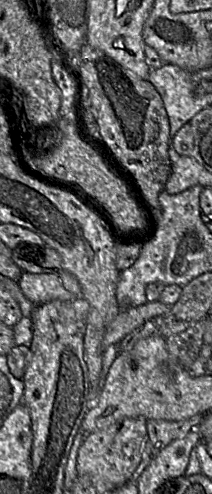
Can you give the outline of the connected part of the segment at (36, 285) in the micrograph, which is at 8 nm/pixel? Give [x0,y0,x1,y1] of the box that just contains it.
[18,272,82,305]

